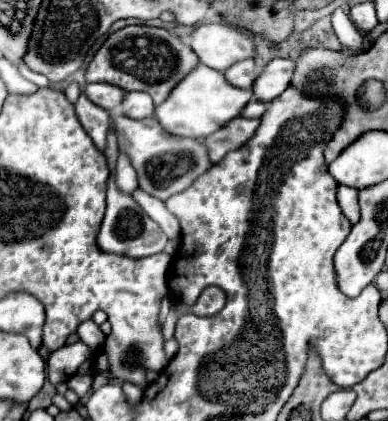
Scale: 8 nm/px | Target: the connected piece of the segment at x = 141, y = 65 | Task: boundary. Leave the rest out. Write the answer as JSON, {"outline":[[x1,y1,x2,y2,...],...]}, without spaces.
{"outline":[[131,25,107,37,107,41,101,45,91,65,87,67,85,77,87,83,103,81,117,85,125,91,145,91,153,97,155,105,159,105,169,97,171,89,197,65,199,65,199,57,177,35,169,33,167,29]]}

